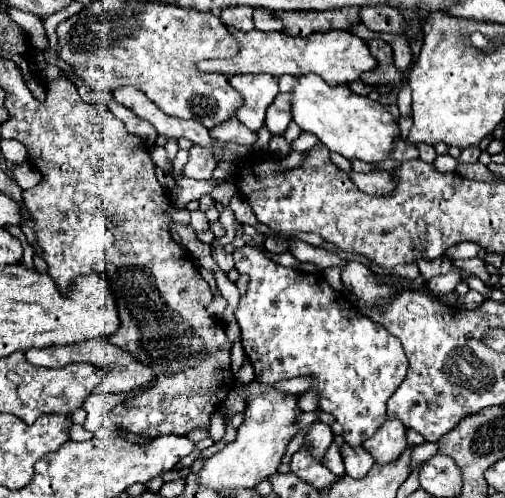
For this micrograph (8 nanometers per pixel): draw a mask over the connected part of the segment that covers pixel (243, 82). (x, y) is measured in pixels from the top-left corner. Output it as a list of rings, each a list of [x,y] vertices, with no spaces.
[[[269,74],[235,75],[230,84],[244,98],[244,106],[236,112],[236,118],[252,132],[258,132],[264,124],[266,108],[278,94],[278,78]]]

